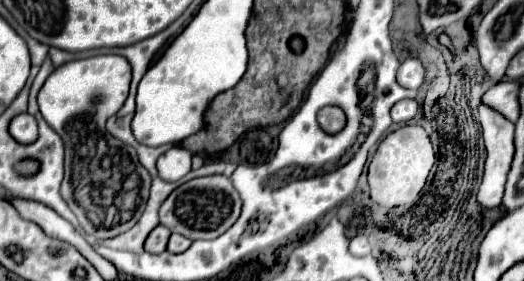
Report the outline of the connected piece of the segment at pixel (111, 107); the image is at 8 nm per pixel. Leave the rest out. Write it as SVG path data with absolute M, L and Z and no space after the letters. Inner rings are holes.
M107 54L107 56L93 56L85 60L73 60L63 66L59 66L43 84L39 90L39 110L45 118L45 122L63 138L65 142L65 178L61 184L61 196L77 216L81 228L97 238L115 238L129 228L135 226L135 222L141 218L147 198L149 198L149 186L151 176L149 172L139 164L137 154L131 146L121 144L113 136L105 132L105 122L109 116L117 114L129 94L131 84L131 66L125 62L123 56ZM95 96L101 96L99 104L93 104L91 100Z

